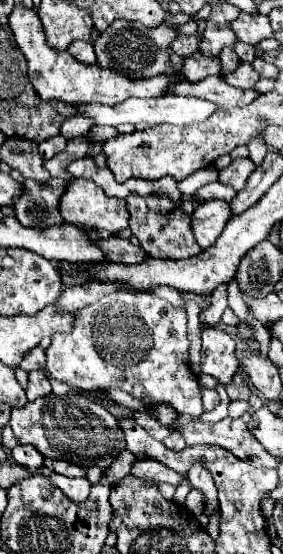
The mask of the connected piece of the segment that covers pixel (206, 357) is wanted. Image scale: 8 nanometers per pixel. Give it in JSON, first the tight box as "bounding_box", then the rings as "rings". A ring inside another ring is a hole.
{"bounding_box":[201,327,237,383],"rings":[[[207,327],[203,331],[201,347],[201,371],[215,377],[219,383],[229,383],[237,369],[235,341],[217,327]]]}

